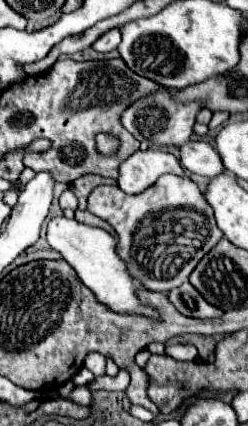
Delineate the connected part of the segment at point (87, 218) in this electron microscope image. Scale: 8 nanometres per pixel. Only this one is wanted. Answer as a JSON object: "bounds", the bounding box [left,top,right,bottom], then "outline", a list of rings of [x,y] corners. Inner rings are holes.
{"bounds":[75,209,117,235],"outline":[[[76,209],[75,219],[83,224],[105,228],[105,230],[107,230],[109,233],[112,233],[112,235],[117,235],[114,229],[112,229],[112,227],[106,221],[98,219],[98,217],[96,217],[96,215],[92,215],[90,211],[80,211],[80,209]]]}

